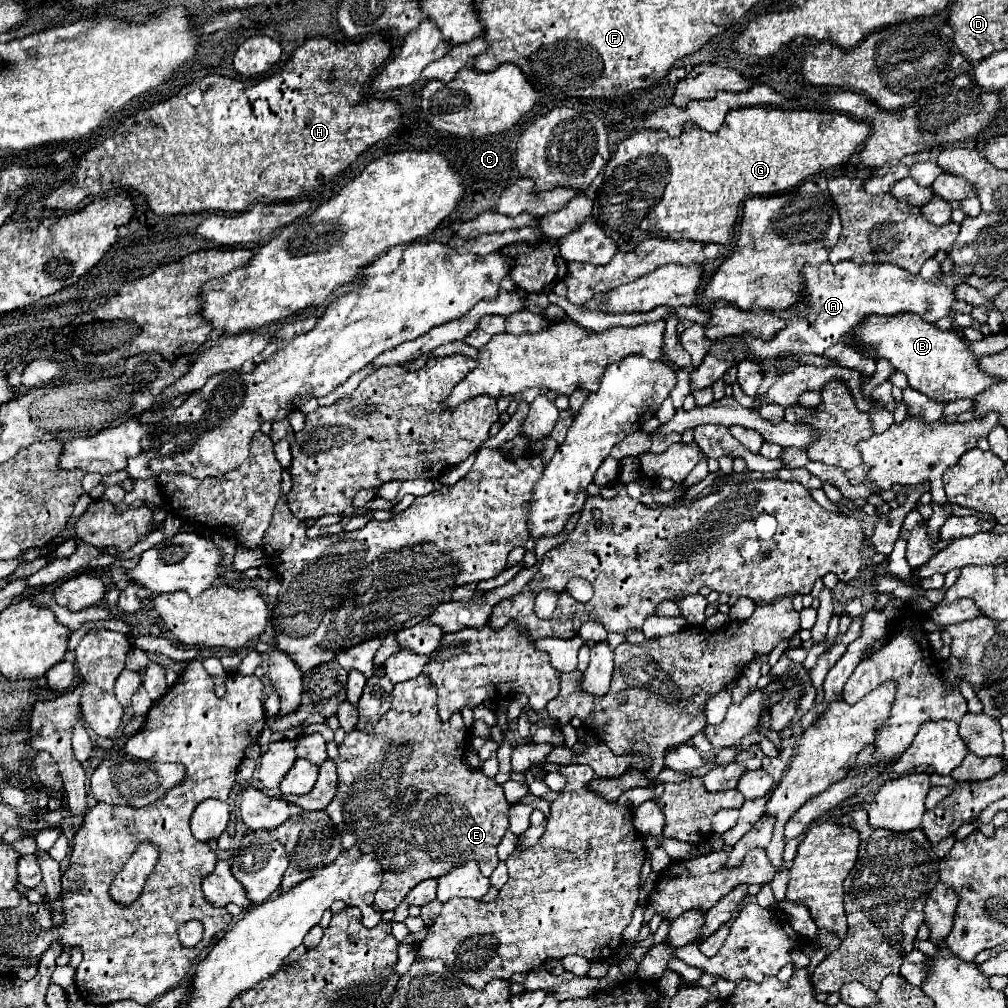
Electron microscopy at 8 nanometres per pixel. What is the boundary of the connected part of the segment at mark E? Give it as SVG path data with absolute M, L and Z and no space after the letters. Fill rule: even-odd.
M426 674L396 684L392 696L392 708L370 734L352 730L338 746L338 756L334 760L338 768L338 790L326 808L338 830L342 830L344 850L360 846L362 852L378 852L378 856L382 856L386 888L377 890L373 906L381 912L396 908L396 904L422 880L440 878L466 860L478 862L480 872L490 876L500 862L496 848L508 828L510 808L502 796L502 786L482 774L482 770L472 770L464 762L468 728L462 714L456 712L450 720L440 720L436 712L436 686Z

